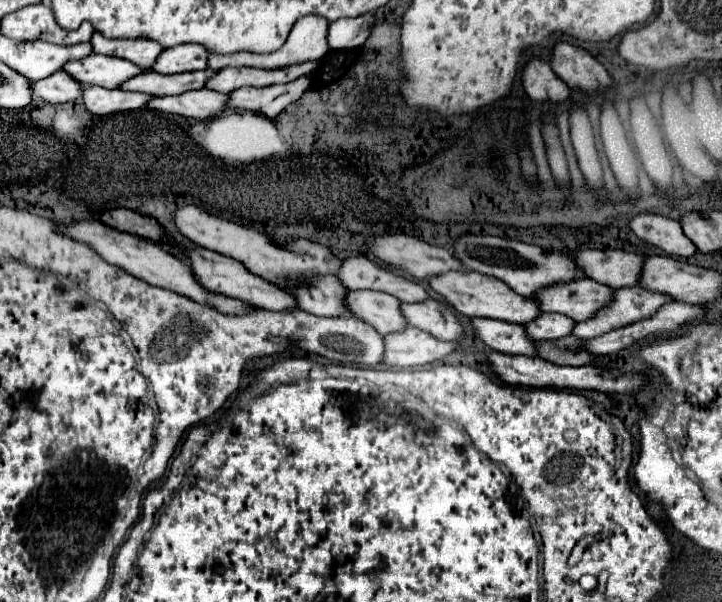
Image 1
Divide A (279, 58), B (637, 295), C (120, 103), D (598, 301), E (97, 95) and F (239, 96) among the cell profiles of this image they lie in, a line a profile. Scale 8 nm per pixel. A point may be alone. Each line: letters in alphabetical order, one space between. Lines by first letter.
A
B
C E
D
F

